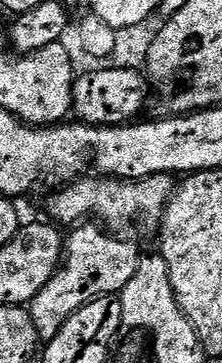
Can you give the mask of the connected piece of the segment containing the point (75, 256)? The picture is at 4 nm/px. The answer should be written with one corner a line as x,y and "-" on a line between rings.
77,225
72,228
63,243
63,258
57,272
35,293
35,297
27,305
31,321
35,325
35,333
42,344
47,344
57,336
59,329
67,325
67,321
83,305
92,299
120,296
121,291
135,277
135,269
139,269
143,258
133,243
125,239
116,239
116,234
110,233
104,226

